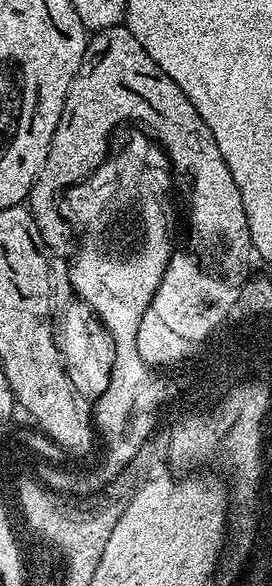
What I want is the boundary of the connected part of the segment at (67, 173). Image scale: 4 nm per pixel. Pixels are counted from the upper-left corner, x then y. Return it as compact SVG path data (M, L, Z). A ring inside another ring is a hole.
M120 24L113 28L94 31L88 37L85 56L73 76L73 84L69 84L65 108L61 108L61 120L57 120L57 132L53 132L45 164L37 180L33 180L33 188L27 194L25 205L30 210L37 228L40 229L44 247L56 254L68 253L67 245L72 245L73 233L60 210L64 191L90 178L105 162L109 154L107 141L122 122L140 122L138 125L162 147L166 160L168 158L171 161L170 169L176 175L179 173L187 177L187 186L191 189L187 194L187 202L191 205L191 234L186 242L190 246L195 246L195 250L219 250L223 266L244 266L250 271L253 266L253 247L245 216L245 204L241 204L237 180L233 180L233 172L229 172L229 164L225 164L225 156L221 156L221 148L217 148L217 140L213 140L213 132L209 132L209 124L201 120L199 111L193 108L189 96L185 96L185 92L177 88L173 76L165 76L165 72L161 72L153 56L149 56L149 52L145 52L145 48L137 44L137 36L133 36L133 32L129 32L126 25Z

